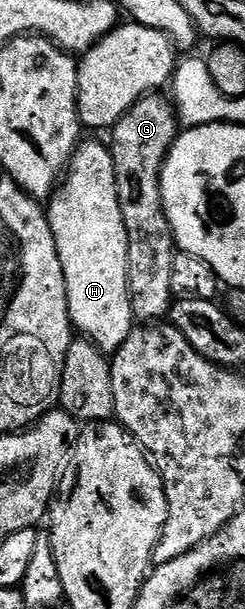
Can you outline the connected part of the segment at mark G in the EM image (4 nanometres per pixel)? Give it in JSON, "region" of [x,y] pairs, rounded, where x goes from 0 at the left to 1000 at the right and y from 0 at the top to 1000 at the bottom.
{"region":[[[620,153],[559,166],[559,172],[543,172],[543,179],[469,202],[469,230],[445,235],[478,284],[494,356],[518,378],[518,479],[535,489],[539,519],[584,534],[678,525],[698,516],[706,422],[722,407],[714,384],[665,342],[657,291],[665,263],[694,251],[735,215],[710,167],[686,158],[678,163],[665,153]]]}

